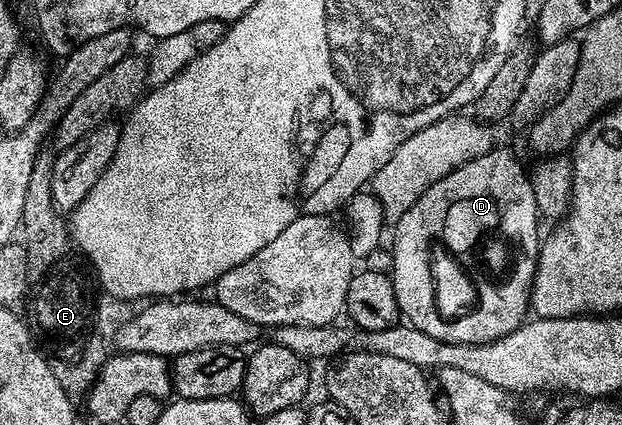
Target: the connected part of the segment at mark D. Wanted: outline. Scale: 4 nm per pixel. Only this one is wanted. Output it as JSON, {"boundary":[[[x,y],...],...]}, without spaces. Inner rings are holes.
{"boundary":[[[494,147],[487,155],[479,155],[475,159],[471,159],[467,163],[463,163],[463,167],[459,167],[455,171],[451,171],[451,175],[447,175],[443,179],[439,179],[439,183],[435,183],[431,187],[427,187],[427,191],[423,191],[423,195],[411,207],[411,211],[407,211],[403,215],[403,219],[396,222],[393,233],[393,242],[391,248],[393,250],[393,286],[395,287],[395,299],[401,306],[401,317],[407,319],[408,324],[417,326],[419,331],[424,333],[432,333],[435,339],[440,341],[462,341],[464,343],[491,343],[505,336],[508,333],[514,333],[520,325],[526,322],[526,312],[530,312],[529,294],[533,291],[533,278],[537,274],[537,254],[539,252],[539,237],[537,241],[537,221],[539,222],[539,214],[536,205],[535,191],[531,187],[531,177],[528,172],[521,173],[521,169],[517,165],[513,165],[513,157],[507,150],[501,147]],[[436,241],[442,241],[447,248],[453,252],[453,281],[441,281],[437,285],[437,289],[433,286],[433,264],[436,263],[437,257],[433,254],[433,244]],[[505,241],[509,241],[509,245],[513,245],[513,249],[509,249],[509,253],[513,253],[513,269],[509,269],[509,273],[501,273],[501,261],[505,261]],[[481,257],[489,257],[489,261],[493,261],[493,273],[489,273],[489,269],[485,269],[485,265],[481,265]]]}

